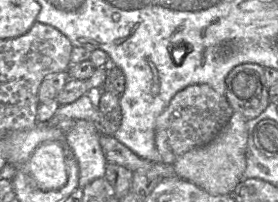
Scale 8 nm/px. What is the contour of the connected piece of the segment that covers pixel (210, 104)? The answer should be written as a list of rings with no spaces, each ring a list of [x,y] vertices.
[[[207,84],[189,85],[177,92],[156,119],[155,145],[162,162],[173,164],[182,154],[209,144],[234,112],[226,95],[219,94]]]

